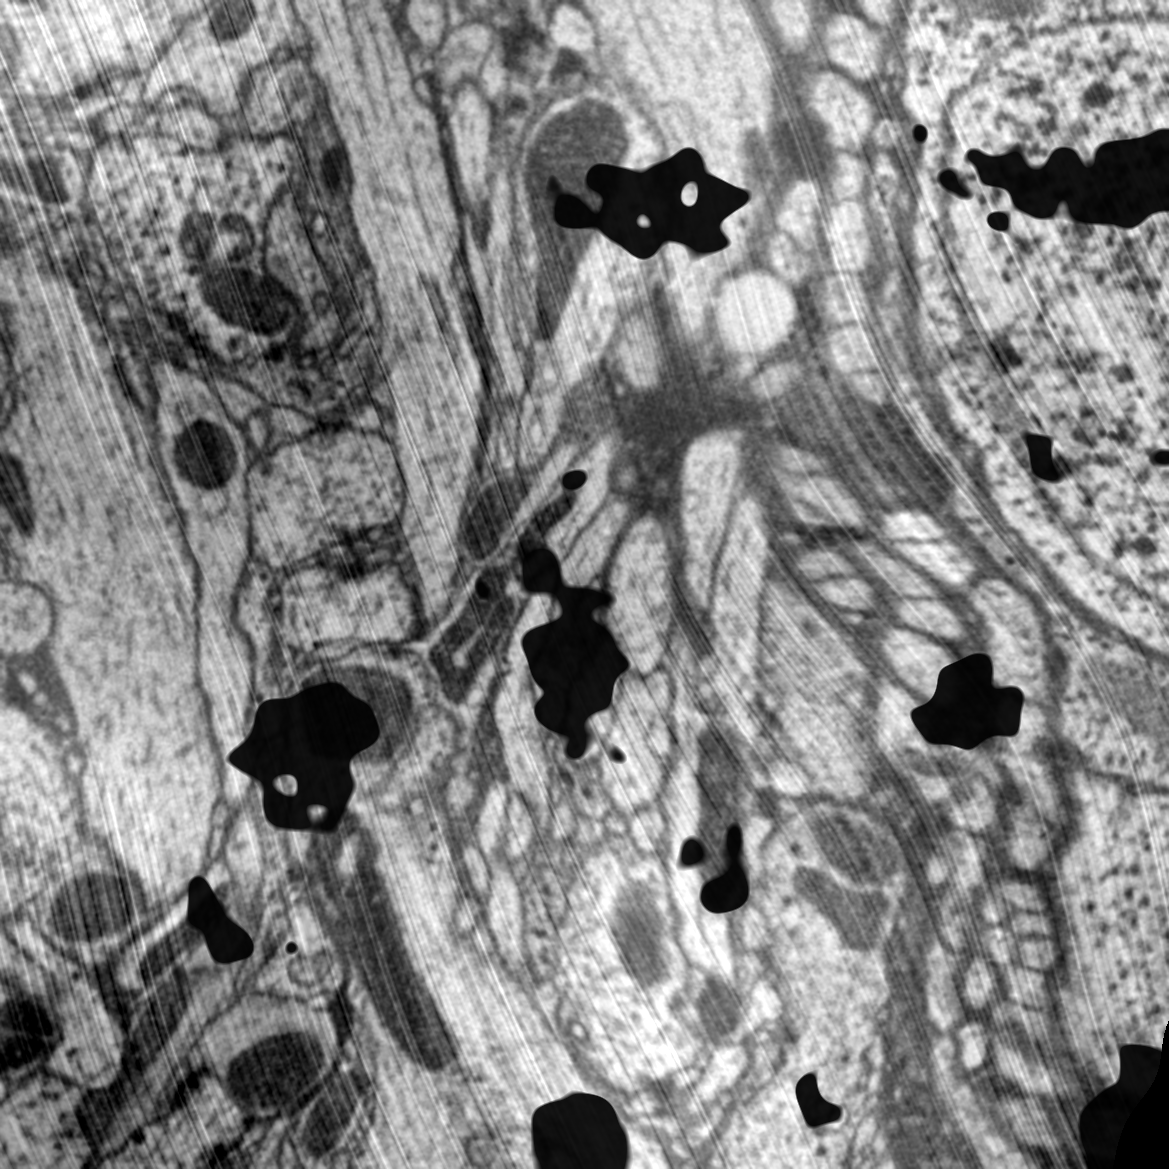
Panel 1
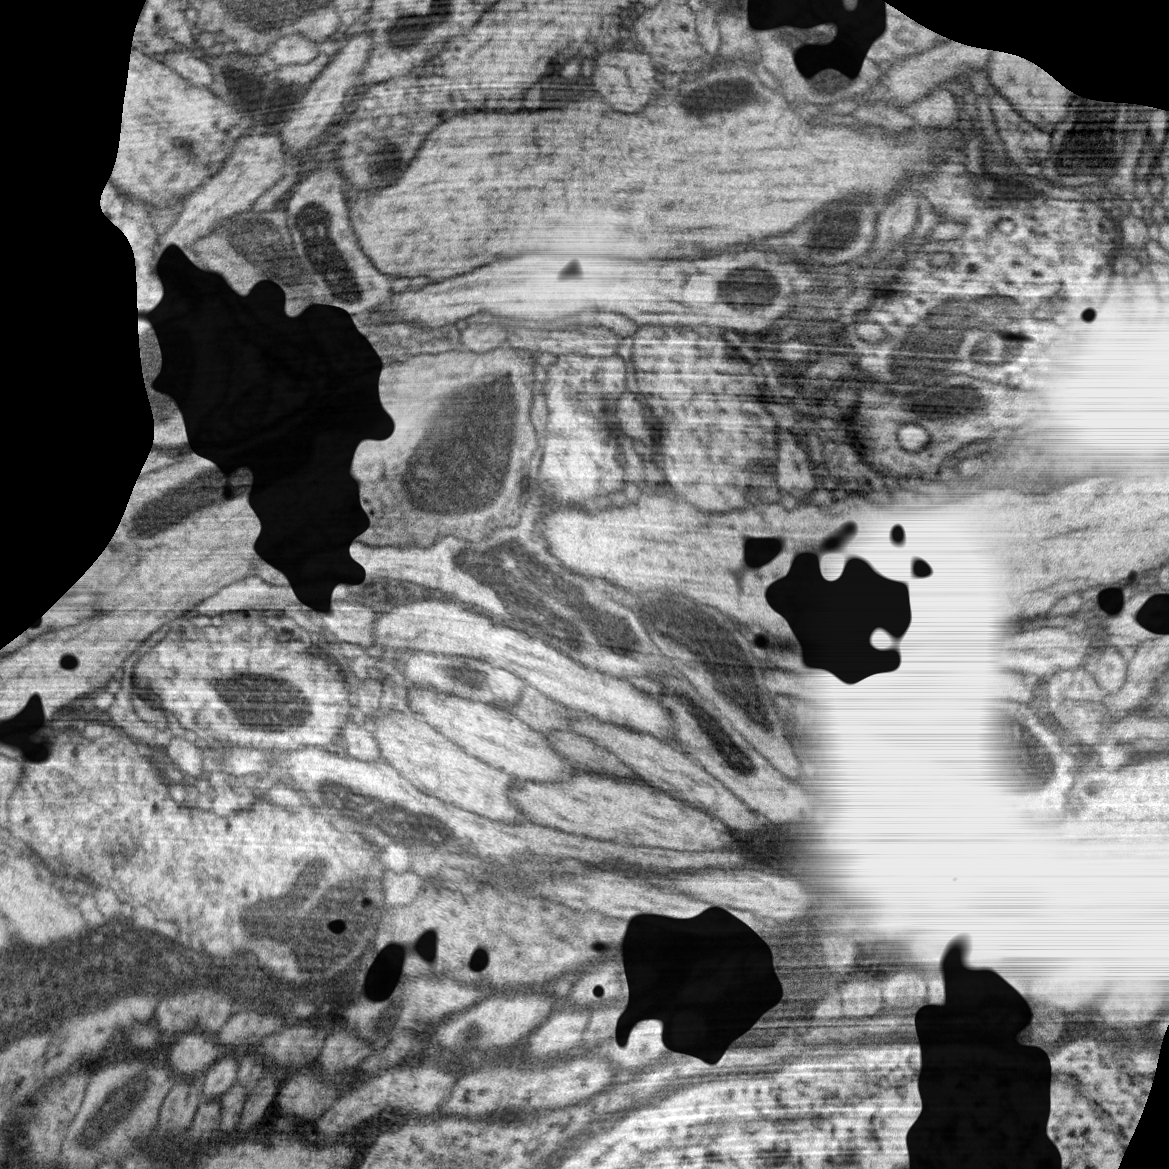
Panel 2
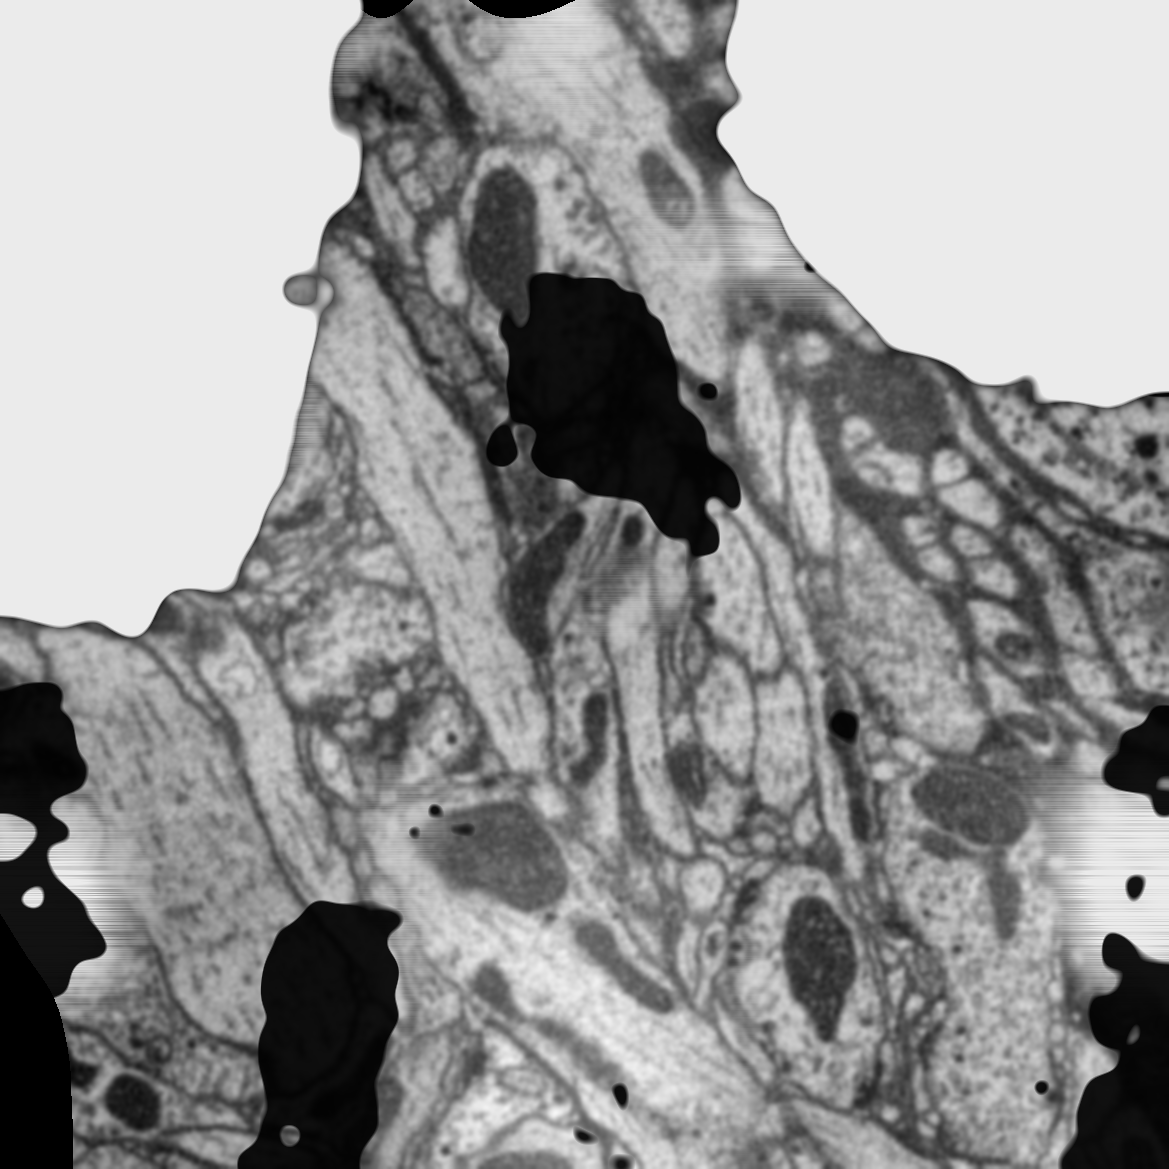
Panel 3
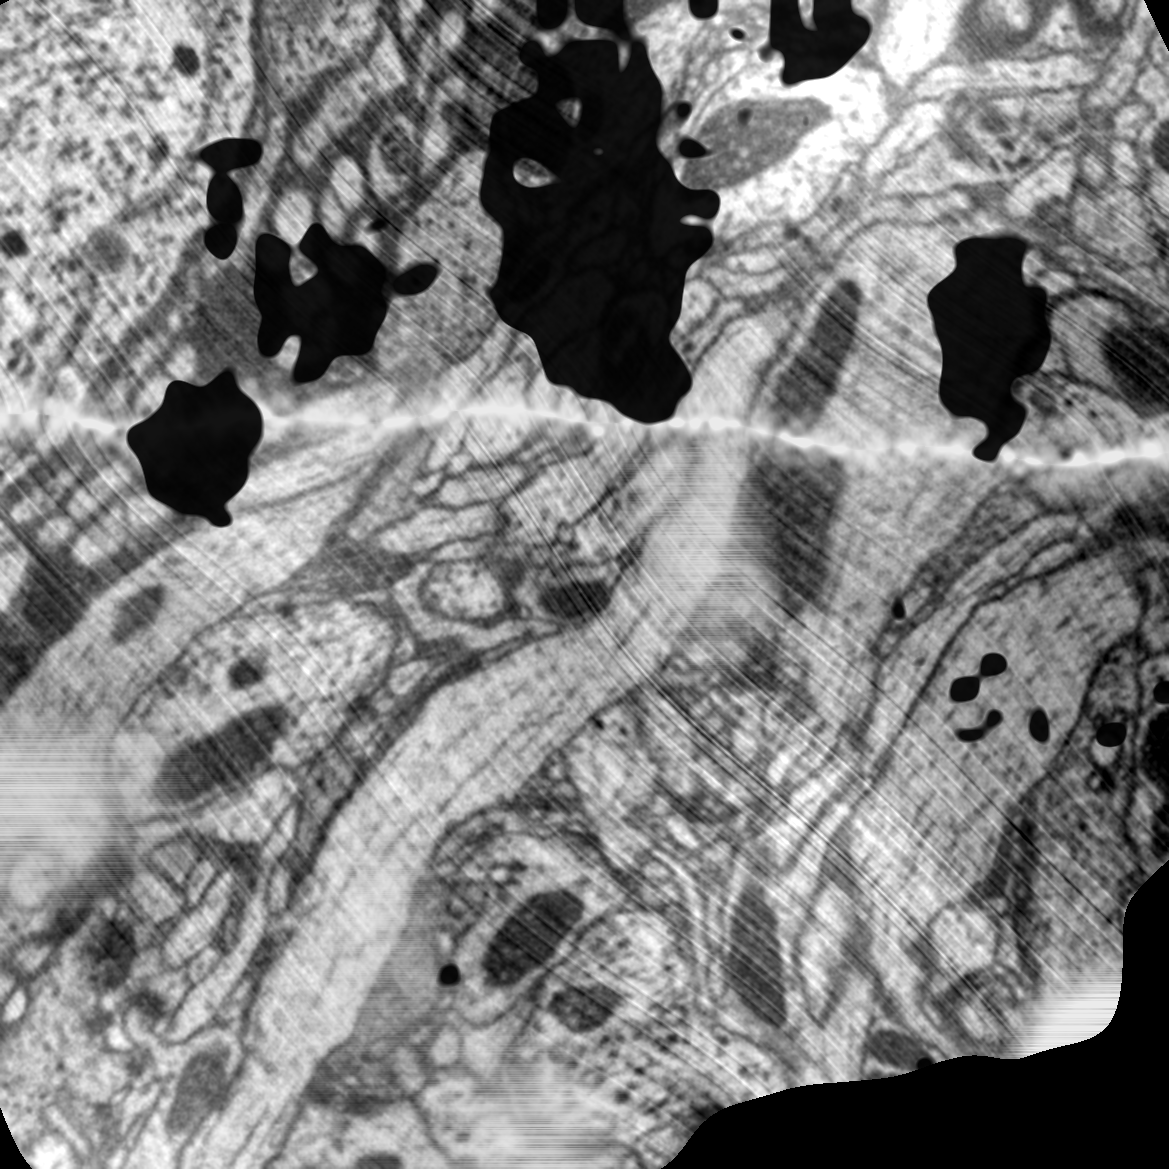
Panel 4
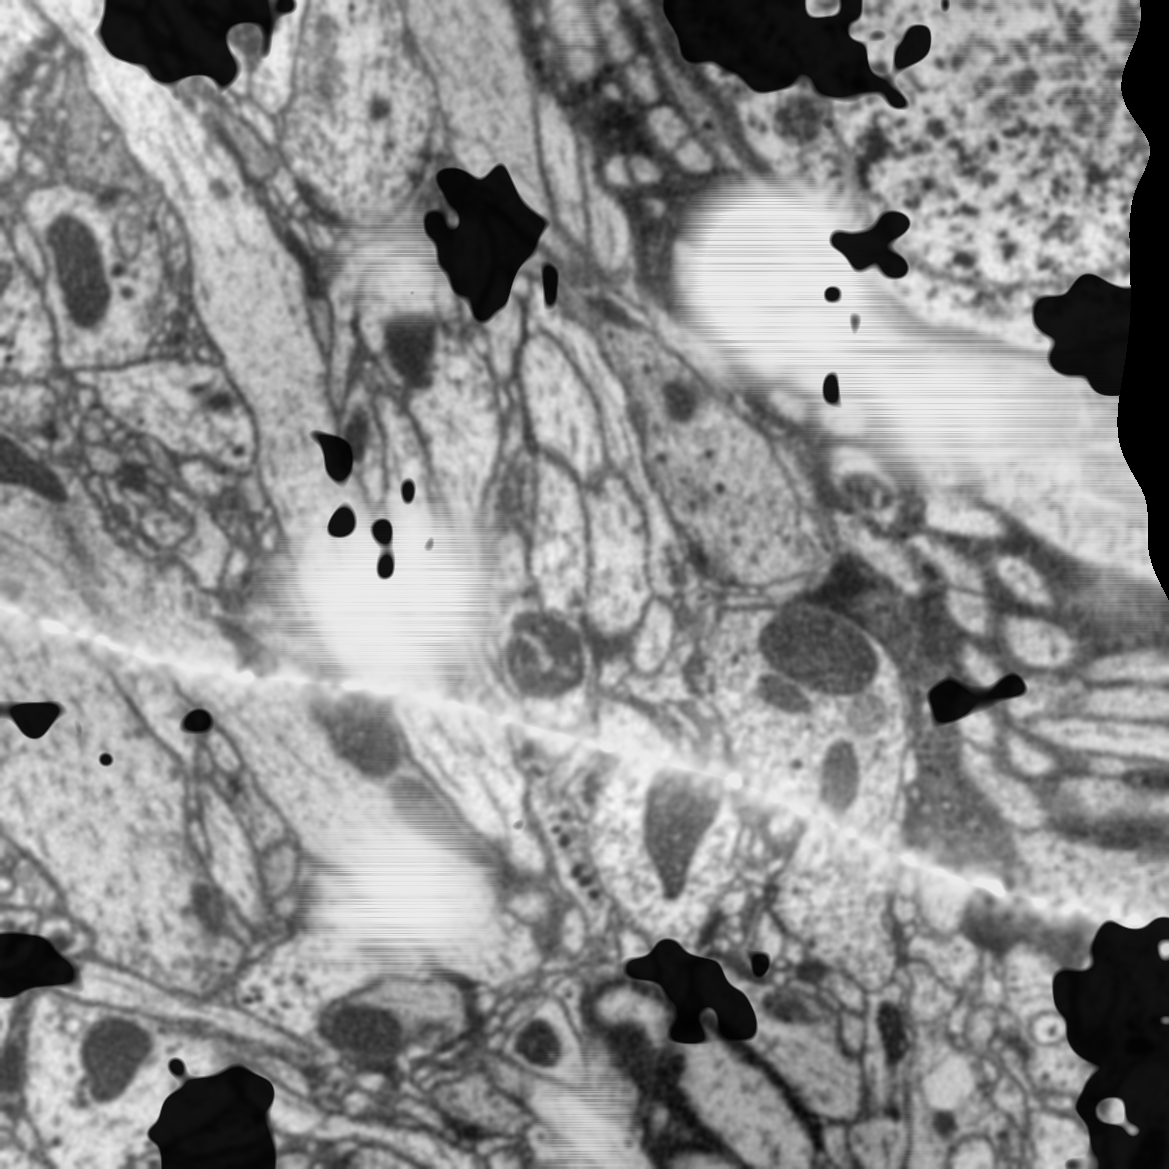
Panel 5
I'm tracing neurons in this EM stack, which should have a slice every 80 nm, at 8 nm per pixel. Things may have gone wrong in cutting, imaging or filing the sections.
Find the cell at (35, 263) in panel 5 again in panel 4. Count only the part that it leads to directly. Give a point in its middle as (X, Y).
(484, 1046)

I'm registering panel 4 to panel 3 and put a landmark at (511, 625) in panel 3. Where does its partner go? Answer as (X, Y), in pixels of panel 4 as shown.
(603, 608)

